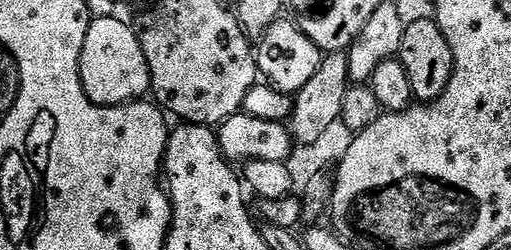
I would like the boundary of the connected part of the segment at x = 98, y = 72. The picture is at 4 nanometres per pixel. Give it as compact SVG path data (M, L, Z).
M97 17L87 29L87 37L81 50L81 84L87 97L100 107L120 107L122 103L132 103L150 94L149 66L147 57L143 57L141 40L136 30L132 31L118 17Z

